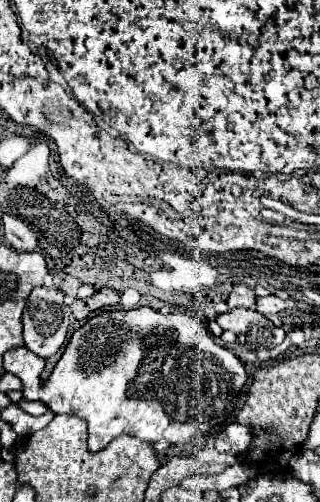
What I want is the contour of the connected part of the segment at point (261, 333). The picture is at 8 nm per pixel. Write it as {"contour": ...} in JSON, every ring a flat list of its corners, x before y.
{"contour":[[233,308,217,316,217,322,223,330,235,332,239,342,249,350,275,348,285,338,283,328,277,328,271,320,267,320,267,316,251,308]]}

